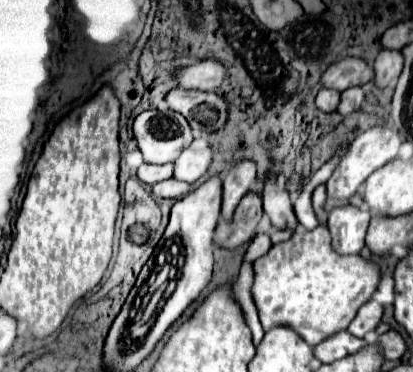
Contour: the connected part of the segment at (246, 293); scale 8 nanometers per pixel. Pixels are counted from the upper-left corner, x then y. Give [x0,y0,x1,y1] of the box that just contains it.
[231,264,263,346]

